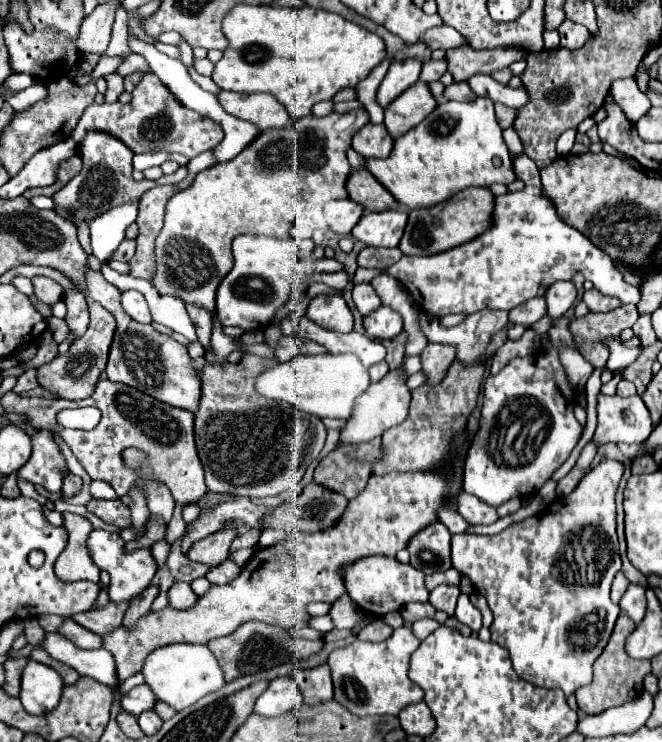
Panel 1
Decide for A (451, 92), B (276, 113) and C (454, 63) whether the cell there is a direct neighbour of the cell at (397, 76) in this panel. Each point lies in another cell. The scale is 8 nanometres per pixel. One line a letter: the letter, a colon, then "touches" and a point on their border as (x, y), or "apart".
A: apart
B: apart
C: apart

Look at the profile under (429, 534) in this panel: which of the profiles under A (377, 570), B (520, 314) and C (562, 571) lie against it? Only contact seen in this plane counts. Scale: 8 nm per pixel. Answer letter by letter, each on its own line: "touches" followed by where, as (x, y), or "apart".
A: touches (418, 568)
B: apart
C: touches (450, 551)

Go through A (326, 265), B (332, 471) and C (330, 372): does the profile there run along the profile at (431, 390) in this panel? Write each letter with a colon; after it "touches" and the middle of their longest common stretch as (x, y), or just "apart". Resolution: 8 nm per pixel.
A: apart
B: touches (379, 458)
C: apart

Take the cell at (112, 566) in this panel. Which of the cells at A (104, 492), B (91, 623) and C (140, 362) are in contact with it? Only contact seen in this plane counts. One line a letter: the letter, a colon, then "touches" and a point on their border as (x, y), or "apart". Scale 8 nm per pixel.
A: apart
B: touches (117, 603)
C: apart

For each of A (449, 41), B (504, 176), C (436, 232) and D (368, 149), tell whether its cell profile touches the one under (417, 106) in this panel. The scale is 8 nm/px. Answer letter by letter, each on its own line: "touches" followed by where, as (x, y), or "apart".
A: apart
B: touches (418, 123)
C: apart
D: touches (387, 131)

